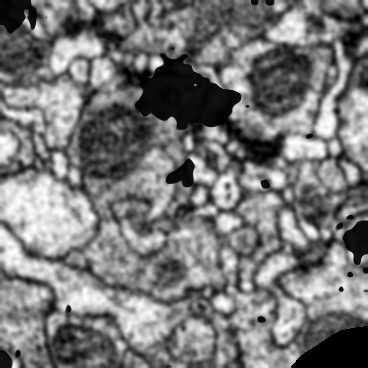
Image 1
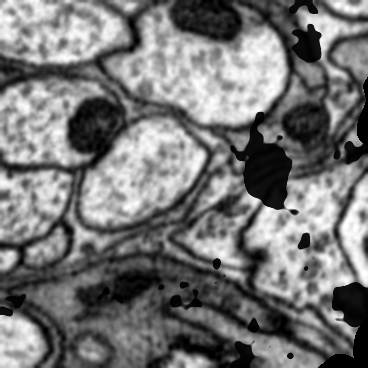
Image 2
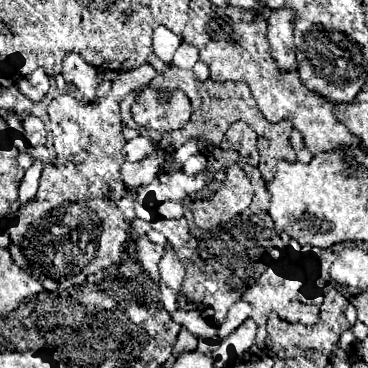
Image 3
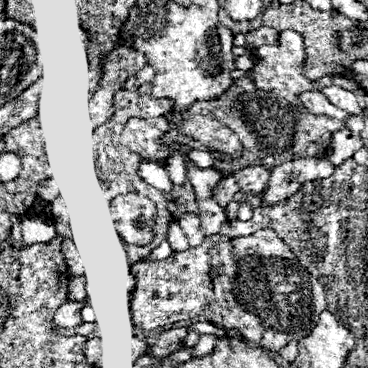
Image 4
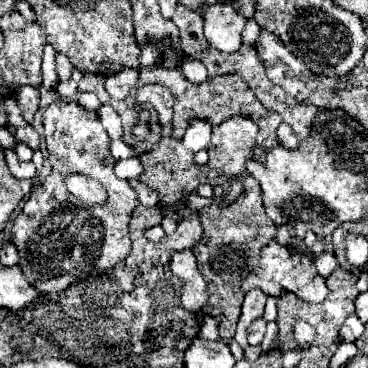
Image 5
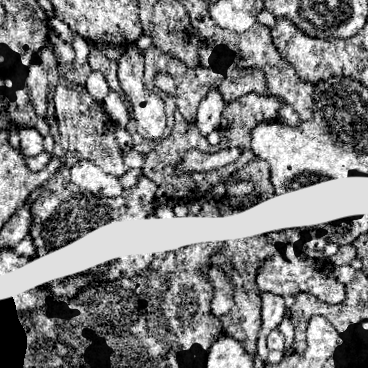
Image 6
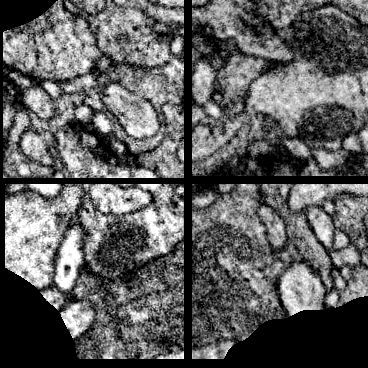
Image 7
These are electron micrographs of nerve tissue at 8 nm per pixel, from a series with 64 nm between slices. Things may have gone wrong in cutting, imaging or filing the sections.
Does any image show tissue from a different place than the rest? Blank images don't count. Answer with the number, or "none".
2

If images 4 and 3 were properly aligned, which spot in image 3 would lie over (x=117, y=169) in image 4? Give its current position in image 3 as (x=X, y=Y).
(x=210, y=106)

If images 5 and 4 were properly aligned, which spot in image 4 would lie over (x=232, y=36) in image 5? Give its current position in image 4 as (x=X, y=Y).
(x=4, y=154)

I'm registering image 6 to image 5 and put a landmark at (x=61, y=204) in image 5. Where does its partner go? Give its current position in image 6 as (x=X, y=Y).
(x=73, y=193)

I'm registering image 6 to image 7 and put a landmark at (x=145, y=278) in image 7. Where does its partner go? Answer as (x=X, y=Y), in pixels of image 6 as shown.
(x=91, y=288)

